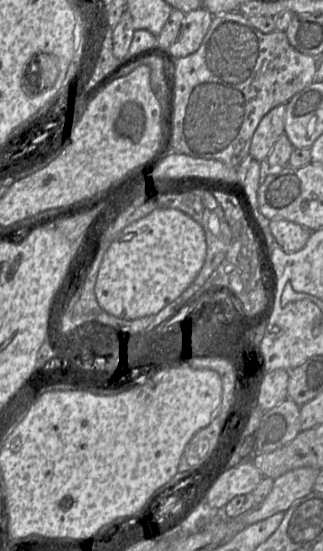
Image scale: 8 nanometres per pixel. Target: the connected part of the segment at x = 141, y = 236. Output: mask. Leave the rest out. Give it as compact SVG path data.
M157 208L125 227L114 239L101 262L95 284L100 307L127 320L157 314L175 301L195 280L207 253L203 227L173 208Z

